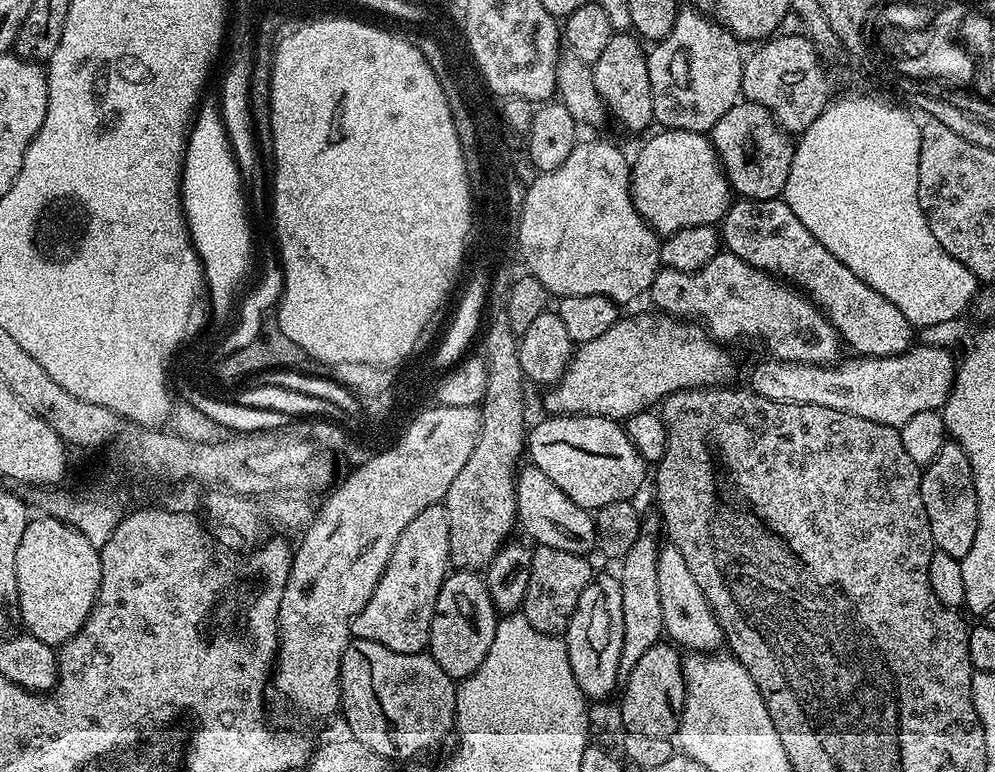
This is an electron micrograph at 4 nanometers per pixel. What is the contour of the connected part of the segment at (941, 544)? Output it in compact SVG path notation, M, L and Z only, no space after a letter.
M946 442L938 458L927 464L920 478L920 493L922 506L926 506L933 545L956 560L963 560L966 554L970 554L970 546L974 546L974 534L978 530L978 506L972 467L960 444Z

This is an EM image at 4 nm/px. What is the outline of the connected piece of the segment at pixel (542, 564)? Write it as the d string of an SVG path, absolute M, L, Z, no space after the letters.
M550 546L532 548L530 562L530 582L526 586L526 598L522 605L522 614L542 634L563 637L570 626L571 615L578 606L583 590L592 580L594 569L587 555L570 554Z

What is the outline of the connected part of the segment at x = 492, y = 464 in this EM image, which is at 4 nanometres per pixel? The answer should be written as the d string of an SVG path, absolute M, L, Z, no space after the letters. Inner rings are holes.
M504 310L498 311L484 336L483 355L488 363L488 388L482 401L482 426L480 437L474 446L474 454L462 466L458 478L450 482L450 490L444 495L443 505L450 526L450 564L456 570L484 570L498 554L501 544L509 539L512 527L517 527L516 519L516 474L521 463L520 455L526 452L526 424L524 428L524 384L526 377L520 368L518 336L512 332Z

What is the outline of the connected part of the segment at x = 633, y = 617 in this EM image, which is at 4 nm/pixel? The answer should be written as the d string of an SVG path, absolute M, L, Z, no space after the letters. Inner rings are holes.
M645 519L642 534L630 546L628 553L619 561L618 579L622 588L623 639L620 660L620 672L627 674L642 654L650 650L650 646L661 643L665 635L662 622L662 602L658 599L658 554L660 548L655 536L661 535L662 524L659 519Z

